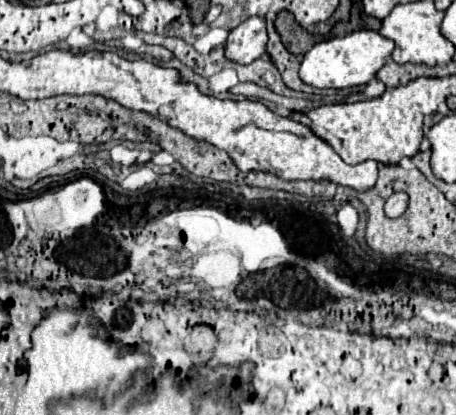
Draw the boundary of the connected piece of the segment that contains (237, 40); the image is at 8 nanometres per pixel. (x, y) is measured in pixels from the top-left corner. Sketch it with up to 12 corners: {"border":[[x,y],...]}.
{"border":[[248,18],[226,40],[226,58],[250,64],[266,54],[266,20]]}

